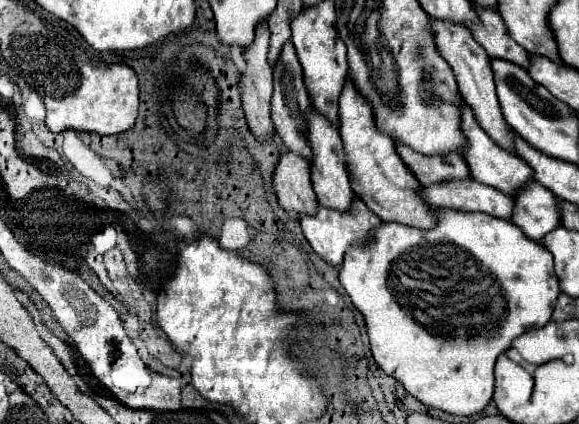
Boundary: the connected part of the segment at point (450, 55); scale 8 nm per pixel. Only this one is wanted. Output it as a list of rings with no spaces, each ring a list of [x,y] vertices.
[[[430,17],[430,31],[434,33],[434,43],[440,51],[440,55],[450,63],[458,89],[464,97],[464,101],[470,105],[470,109],[474,111],[478,123],[482,125],[482,129],[502,147],[508,149],[510,153],[514,151],[514,135],[510,131],[510,127],[506,125],[502,111],[500,111],[500,103],[496,97],[496,89],[494,89],[494,75],[490,69],[490,57],[486,55],[486,51],[474,41],[470,29],[466,25],[456,25],[452,21],[444,21],[444,19],[434,19]]]

